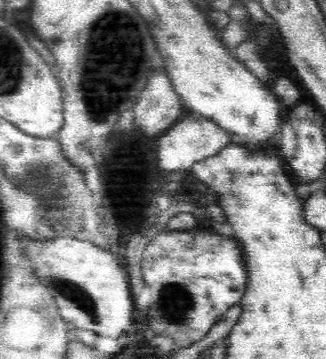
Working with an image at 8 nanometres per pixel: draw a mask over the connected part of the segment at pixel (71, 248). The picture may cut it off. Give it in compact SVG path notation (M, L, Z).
M60 235L59 241L27 241L31 263L39 267L39 279L53 293L62 319L73 328L87 329L119 340L133 327L135 303L129 289L129 274L125 271L125 259L119 259L111 249L99 247L87 240Z

